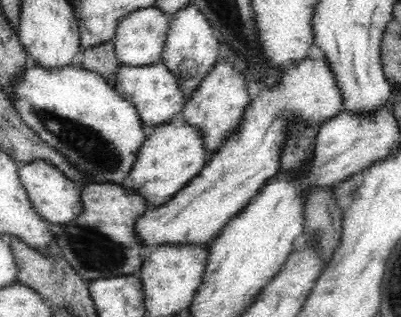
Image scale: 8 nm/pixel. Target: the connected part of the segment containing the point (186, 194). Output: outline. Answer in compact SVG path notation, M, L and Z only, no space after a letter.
M305 57L297 66L281 73L277 81L270 87L263 87L247 104L243 112L241 124L231 133L225 144L209 155L208 162L197 176L189 181L186 187L177 192L167 203L145 210L134 224L134 237L145 245L165 246L207 246L220 231L233 219L261 190L279 173L279 157L284 157L285 146L292 137L292 129L296 126L303 128L320 128L325 123L335 119L346 109L343 92L337 84L337 75L331 68L327 58L315 60Z

